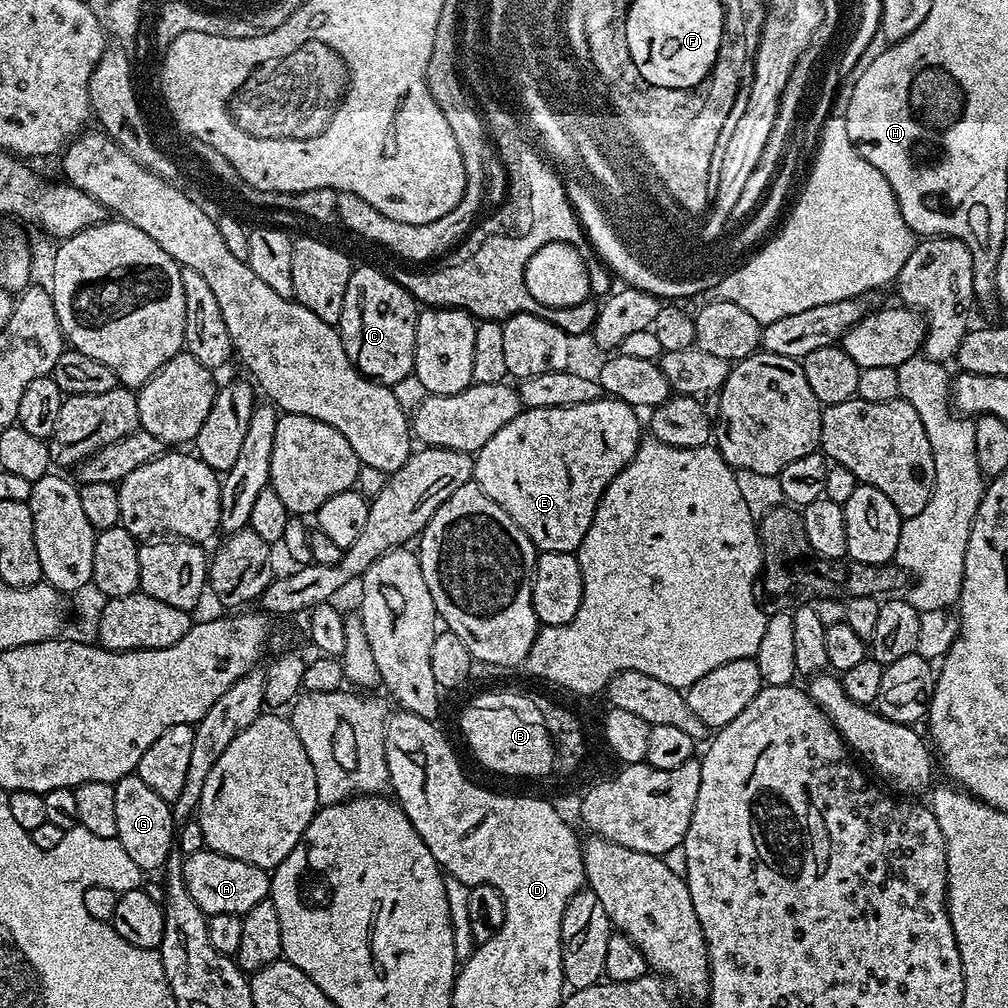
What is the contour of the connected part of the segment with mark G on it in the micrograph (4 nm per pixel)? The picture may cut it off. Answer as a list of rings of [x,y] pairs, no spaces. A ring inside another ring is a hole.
[[[135,774],[123,776],[115,783],[114,803],[118,817],[118,834],[116,839],[126,854],[130,854],[133,865],[144,872],[163,869],[168,855],[174,851],[174,821],[172,818],[172,804],[158,798],[146,782]]]

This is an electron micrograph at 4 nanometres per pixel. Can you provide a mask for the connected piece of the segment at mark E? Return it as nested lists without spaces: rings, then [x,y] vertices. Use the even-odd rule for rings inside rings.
[[[601,398],[594,402],[582,402],[582,406],[524,408],[510,422],[506,422],[506,426],[502,426],[502,430],[498,430],[498,434],[494,434],[494,438],[490,438],[490,442],[486,442],[486,446],[482,446],[480,451],[475,453],[474,483],[490,499],[498,502],[498,506],[502,506],[502,510],[506,510],[506,514],[510,514],[510,518],[514,518],[514,522],[518,522],[520,529],[528,535],[532,545],[540,552],[575,553],[582,542],[582,538],[586,538],[586,530],[590,530],[590,522],[594,518],[594,510],[598,506],[598,502],[602,498],[606,486],[610,486],[610,482],[615,476],[634,458],[636,447],[639,446],[642,439],[642,433],[640,433],[640,428],[642,432],[642,420],[639,420],[636,416],[639,416],[637,409],[633,408],[632,405],[611,398]]]

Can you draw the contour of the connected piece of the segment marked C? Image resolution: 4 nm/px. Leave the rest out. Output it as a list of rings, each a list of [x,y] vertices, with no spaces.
[[[353,267],[338,325],[340,341],[350,362],[378,384],[391,386],[413,375],[417,315],[416,301],[395,278],[376,268]]]

